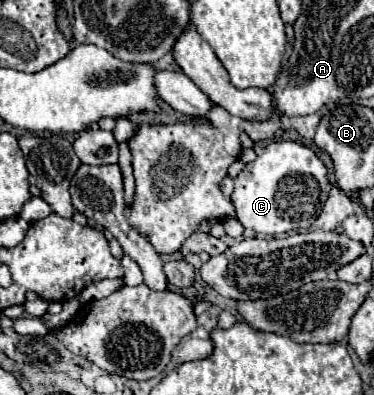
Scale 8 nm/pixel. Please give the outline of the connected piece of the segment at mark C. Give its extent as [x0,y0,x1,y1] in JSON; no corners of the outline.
[230,141,328,235]

